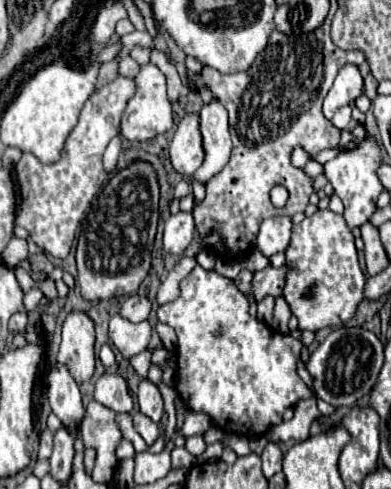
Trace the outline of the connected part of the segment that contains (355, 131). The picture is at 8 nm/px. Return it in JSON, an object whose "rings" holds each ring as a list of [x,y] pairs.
{"rings":[[[355,123],[355,125],[349,129],[349,133],[351,133],[351,141],[349,141],[345,147],[341,147],[341,151],[351,151],[353,147],[357,147],[357,143],[361,143],[361,141],[367,137],[367,129],[365,129],[363,123]]]}

